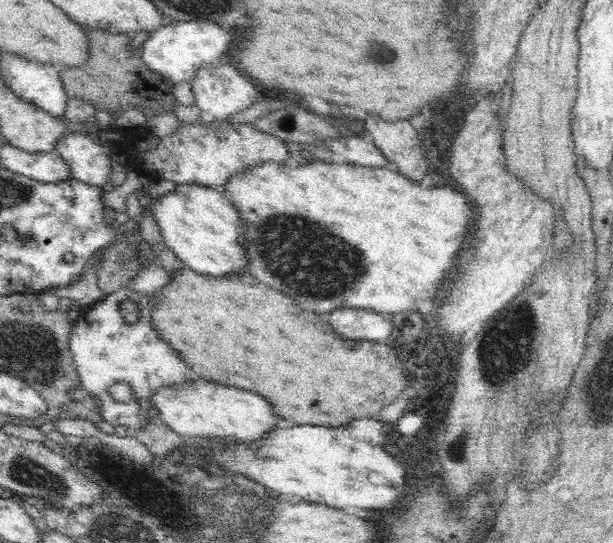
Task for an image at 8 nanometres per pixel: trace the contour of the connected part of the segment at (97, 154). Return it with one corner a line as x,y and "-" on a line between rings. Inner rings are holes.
68,132
57,139
54,150
70,168
72,178
92,187
109,187
112,167
109,144
98,137

